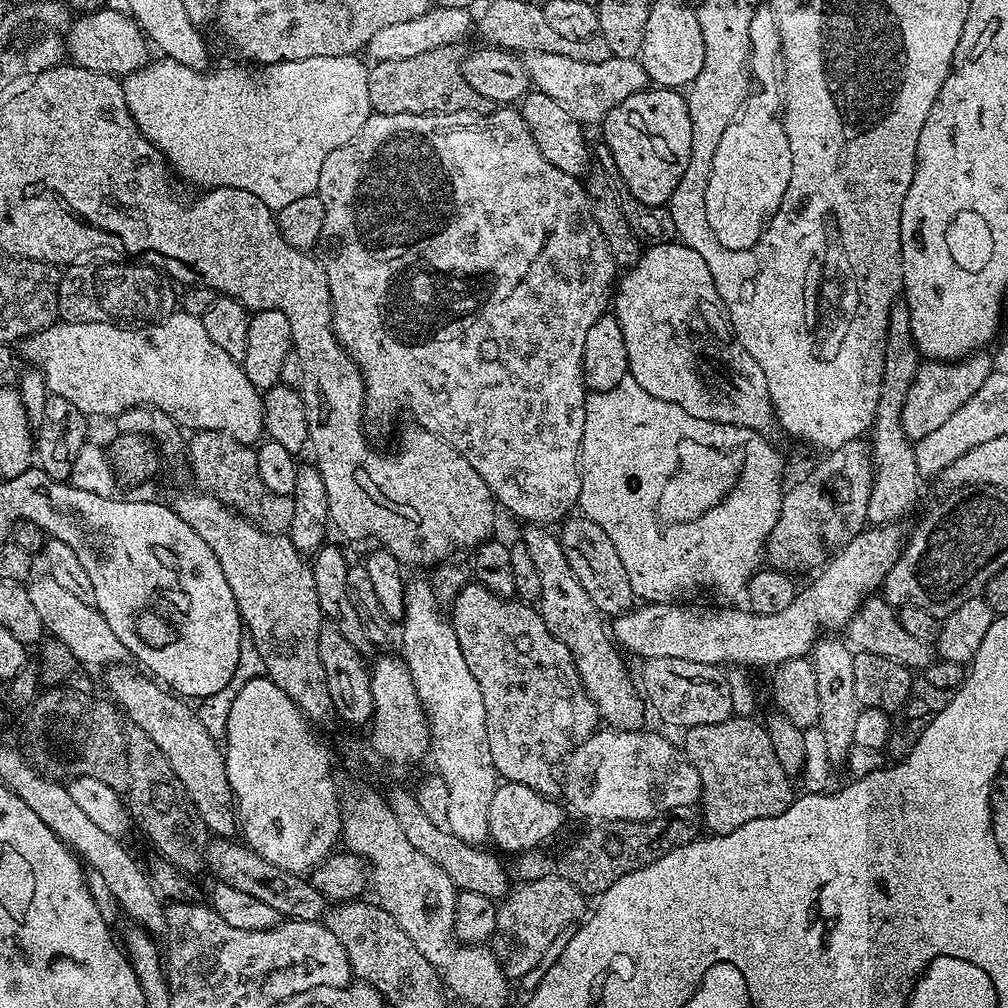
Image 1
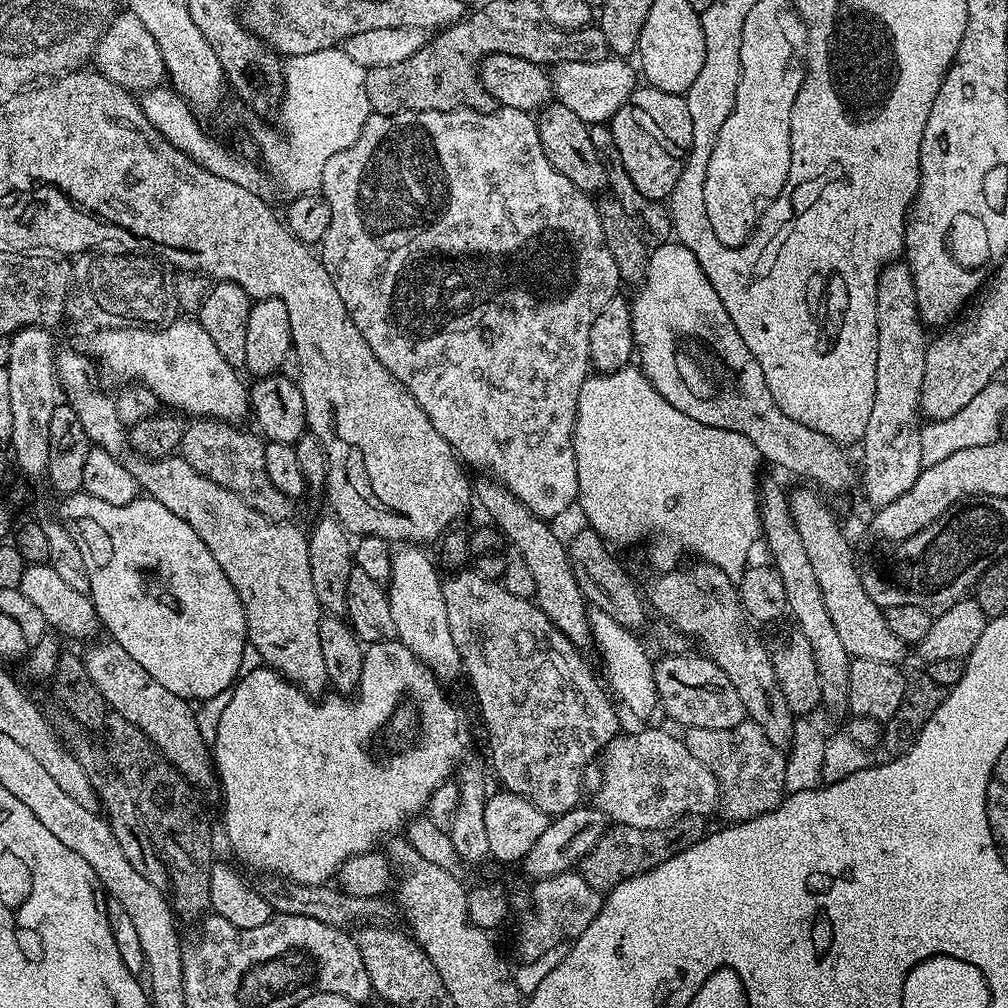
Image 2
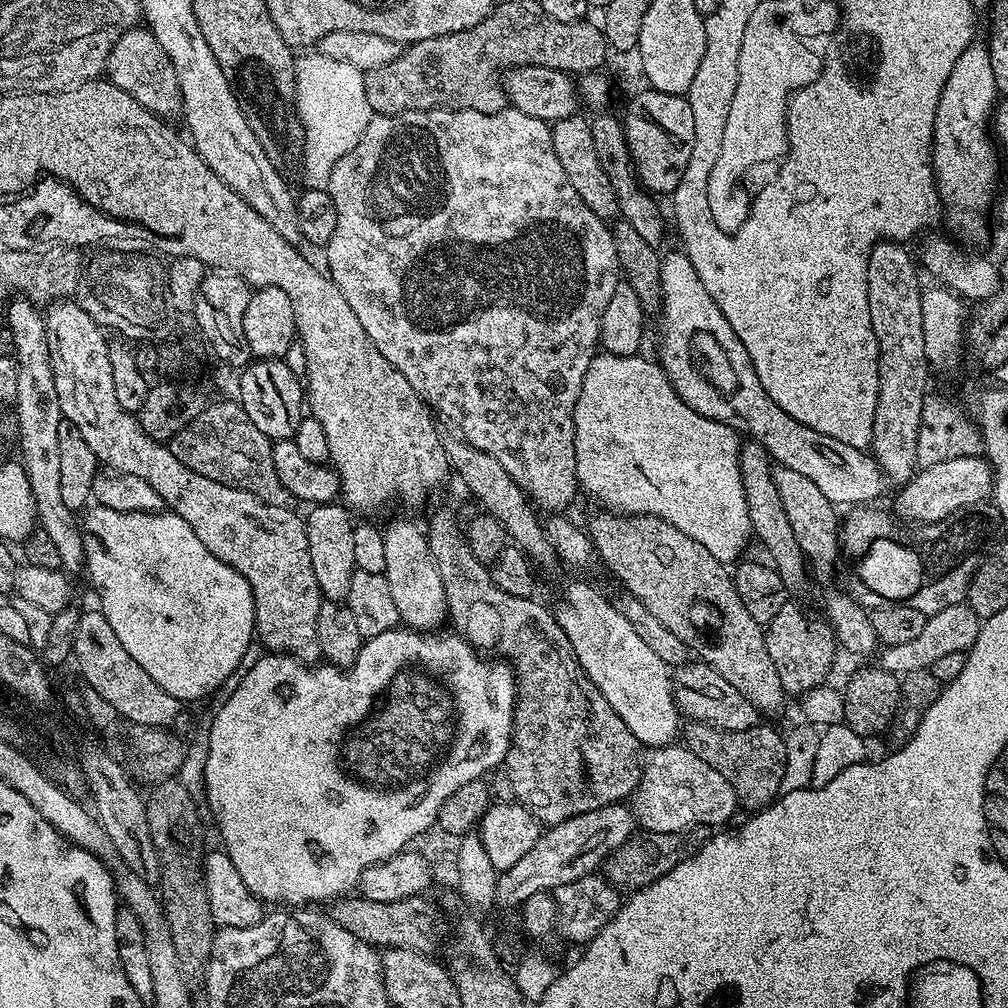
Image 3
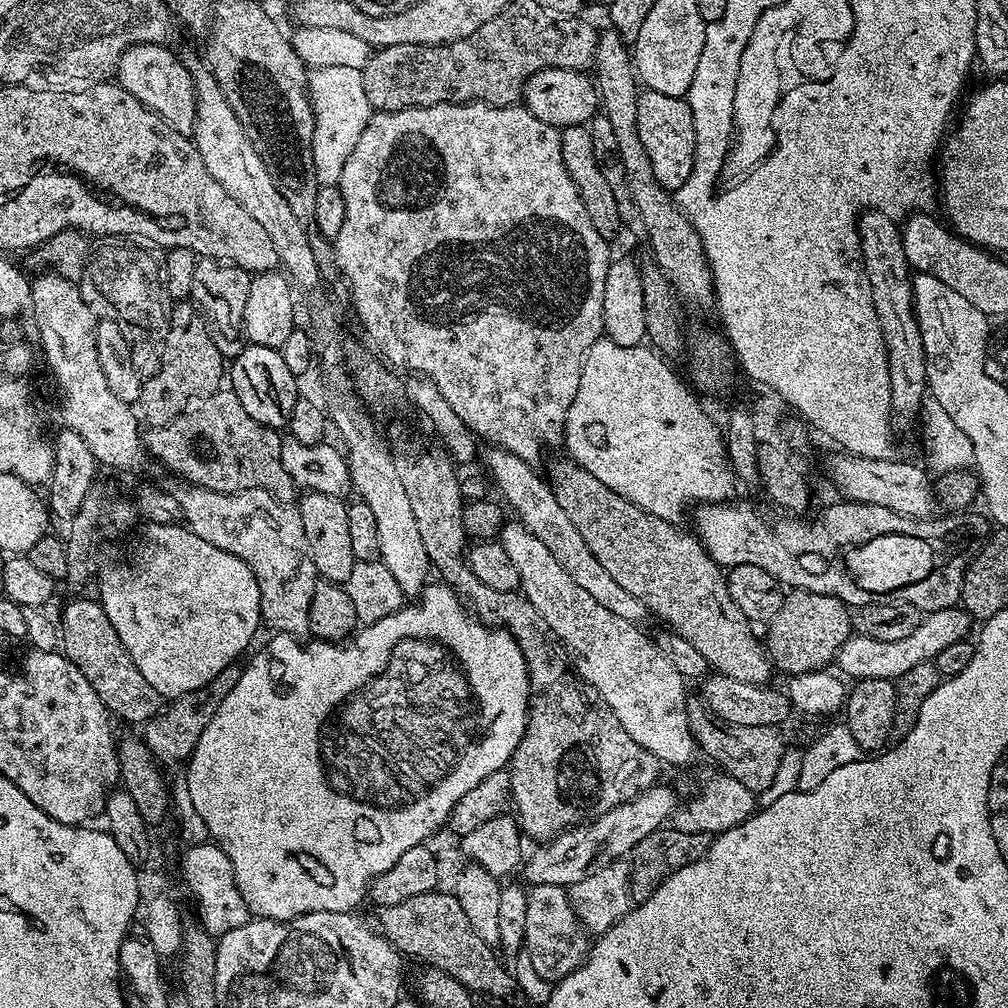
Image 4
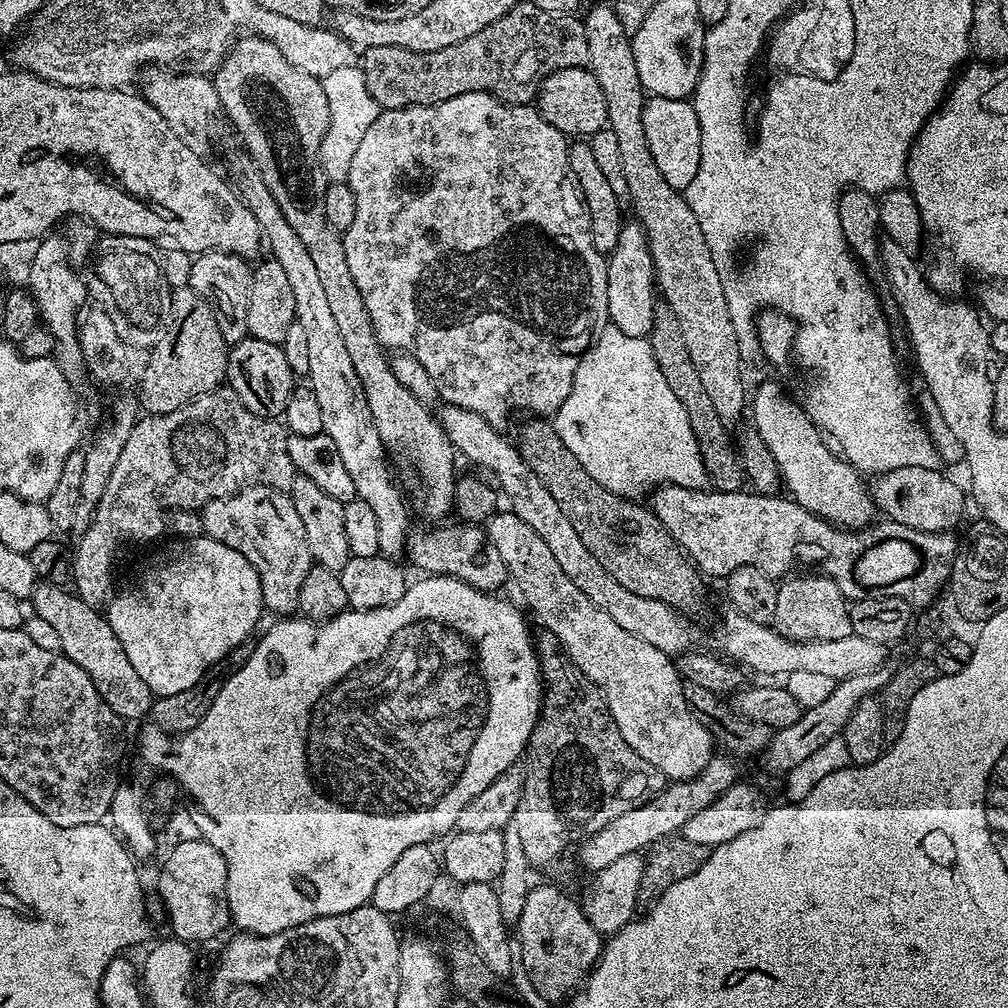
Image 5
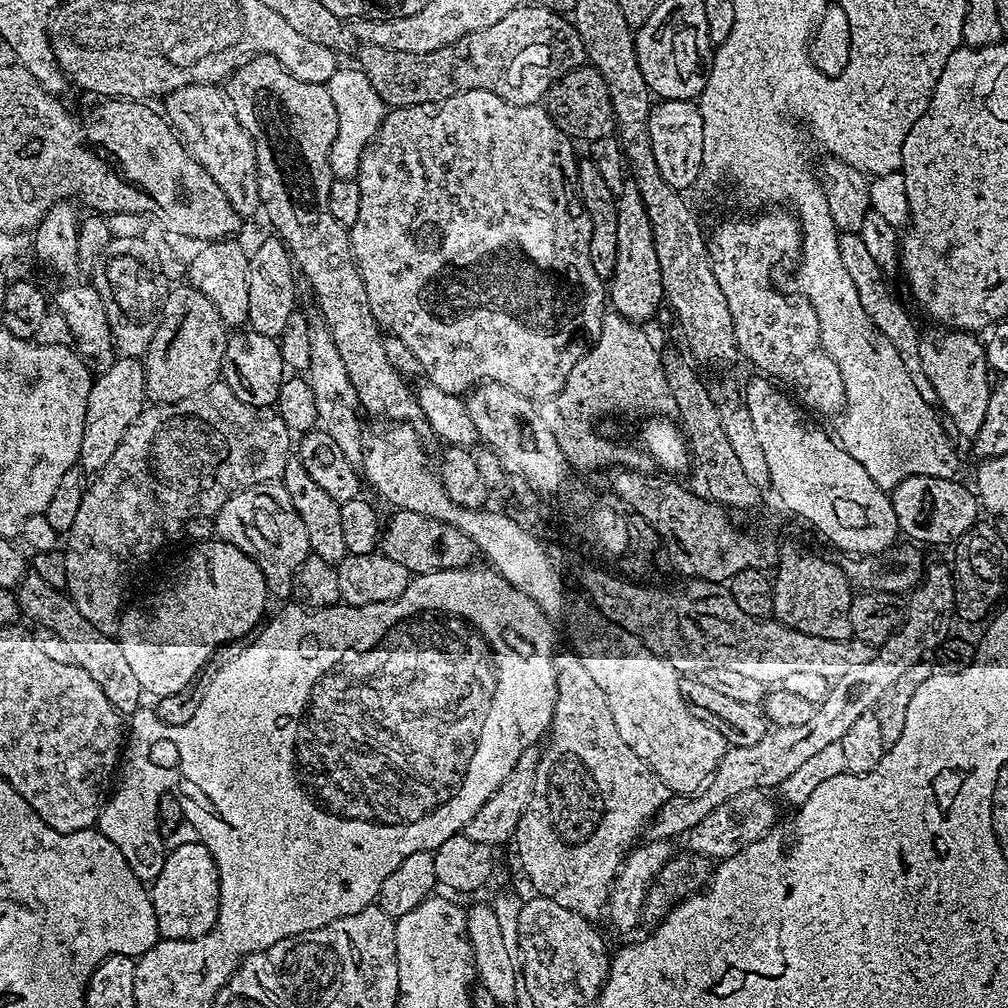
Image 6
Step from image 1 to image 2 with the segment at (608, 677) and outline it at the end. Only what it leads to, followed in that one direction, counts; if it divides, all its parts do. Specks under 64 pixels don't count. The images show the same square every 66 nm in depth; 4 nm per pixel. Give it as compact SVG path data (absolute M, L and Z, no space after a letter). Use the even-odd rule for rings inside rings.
M487 479L475 481L475 503L480 503L488 511L488 516L492 519L489 521L504 533L511 547L520 552L522 558L526 558L526 566L530 566L530 574L534 574L535 604L546 614L546 618L550 618L550 622L554 622L554 626L558 626L560 633L570 643L581 650L587 649L586 646L592 644L592 631L588 621L590 605L574 578L565 541L560 541L559 534L552 529L553 525L549 521L534 514L534 510L527 508L514 493L506 490L499 480Z

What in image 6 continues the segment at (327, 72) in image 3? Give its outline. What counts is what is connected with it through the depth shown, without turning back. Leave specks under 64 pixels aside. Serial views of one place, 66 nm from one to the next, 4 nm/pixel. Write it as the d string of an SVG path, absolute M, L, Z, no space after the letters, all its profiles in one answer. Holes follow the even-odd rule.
M359 66L337 67L326 87L334 102L334 110L338 110L338 138L334 138L334 146L330 146L332 175L338 180L350 180L360 169L362 154L376 137L380 123L384 121L386 105L382 98L378 98L378 90L370 86L370 78L366 78Z

